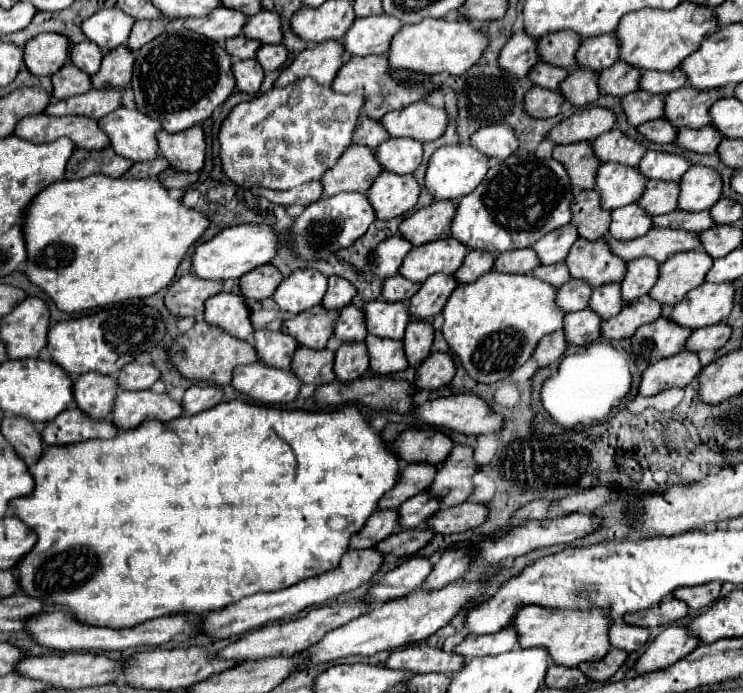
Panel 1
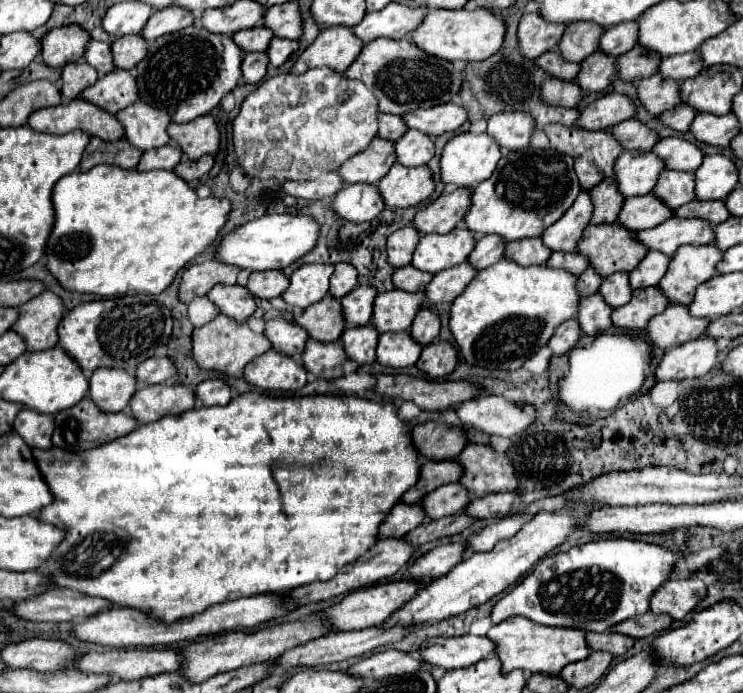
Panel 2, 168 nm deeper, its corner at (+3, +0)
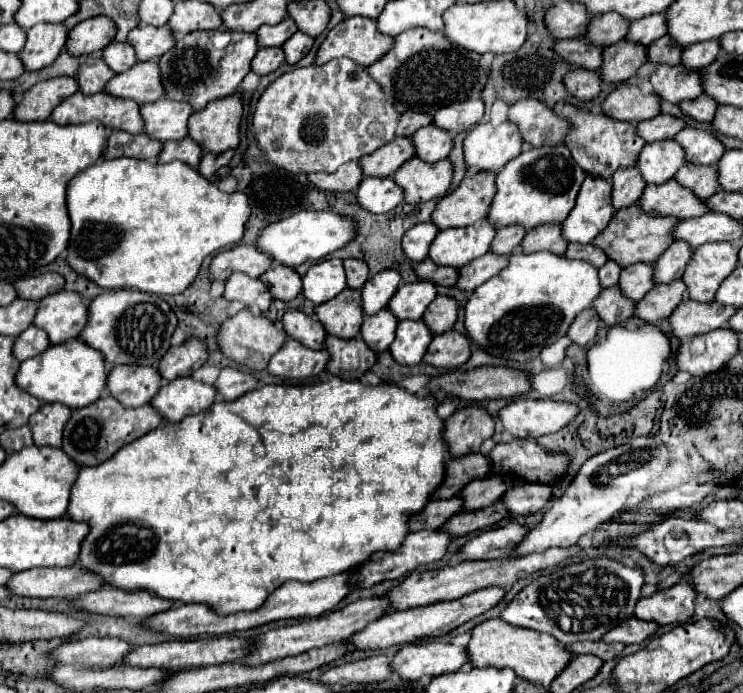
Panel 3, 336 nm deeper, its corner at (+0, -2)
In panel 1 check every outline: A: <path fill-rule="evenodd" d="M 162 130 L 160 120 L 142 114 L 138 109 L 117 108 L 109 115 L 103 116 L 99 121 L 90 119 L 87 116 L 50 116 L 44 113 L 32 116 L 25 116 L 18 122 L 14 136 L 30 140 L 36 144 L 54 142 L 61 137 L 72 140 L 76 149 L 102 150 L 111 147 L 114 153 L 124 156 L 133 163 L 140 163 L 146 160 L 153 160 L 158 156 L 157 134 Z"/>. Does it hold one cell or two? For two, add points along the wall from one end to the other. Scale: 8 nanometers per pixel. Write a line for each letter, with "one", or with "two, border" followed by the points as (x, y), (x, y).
A: two, border (98, 121), (99, 128), (109, 138), (110, 146)

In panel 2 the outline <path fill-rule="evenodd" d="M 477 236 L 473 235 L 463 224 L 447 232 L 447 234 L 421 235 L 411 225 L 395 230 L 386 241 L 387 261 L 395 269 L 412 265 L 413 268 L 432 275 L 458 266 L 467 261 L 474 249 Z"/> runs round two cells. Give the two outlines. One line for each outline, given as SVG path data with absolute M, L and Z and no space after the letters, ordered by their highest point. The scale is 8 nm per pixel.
M463 224L447 234L421 235L410 265L432 275L467 261L477 236Z
M411 225L395 230L386 241L387 261L395 269L410 265L421 234Z

